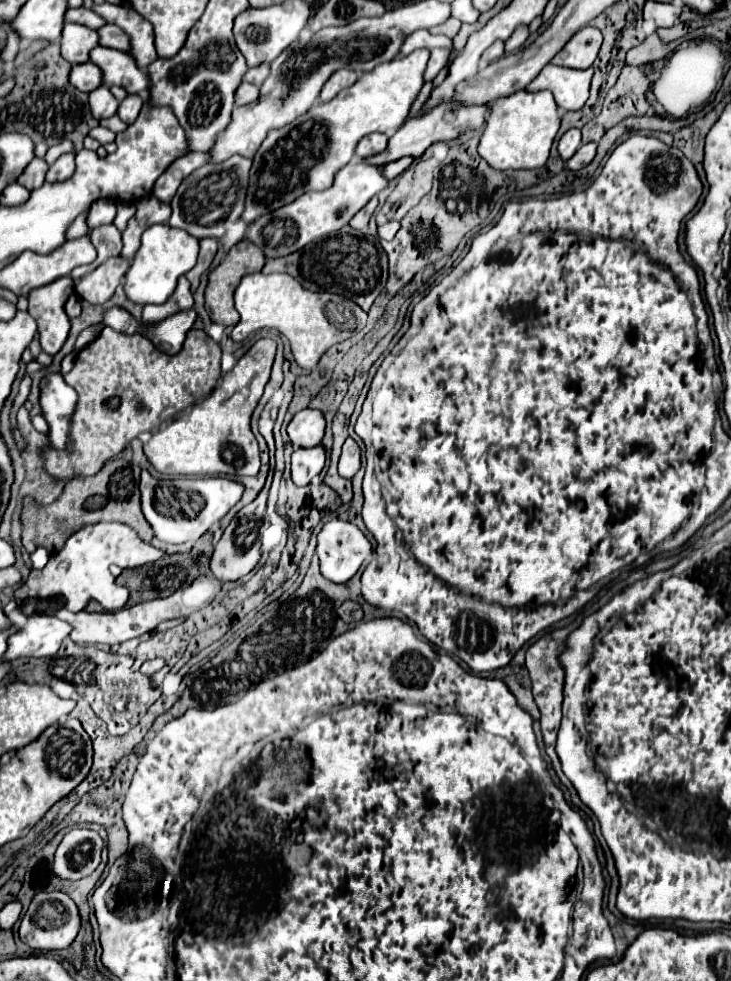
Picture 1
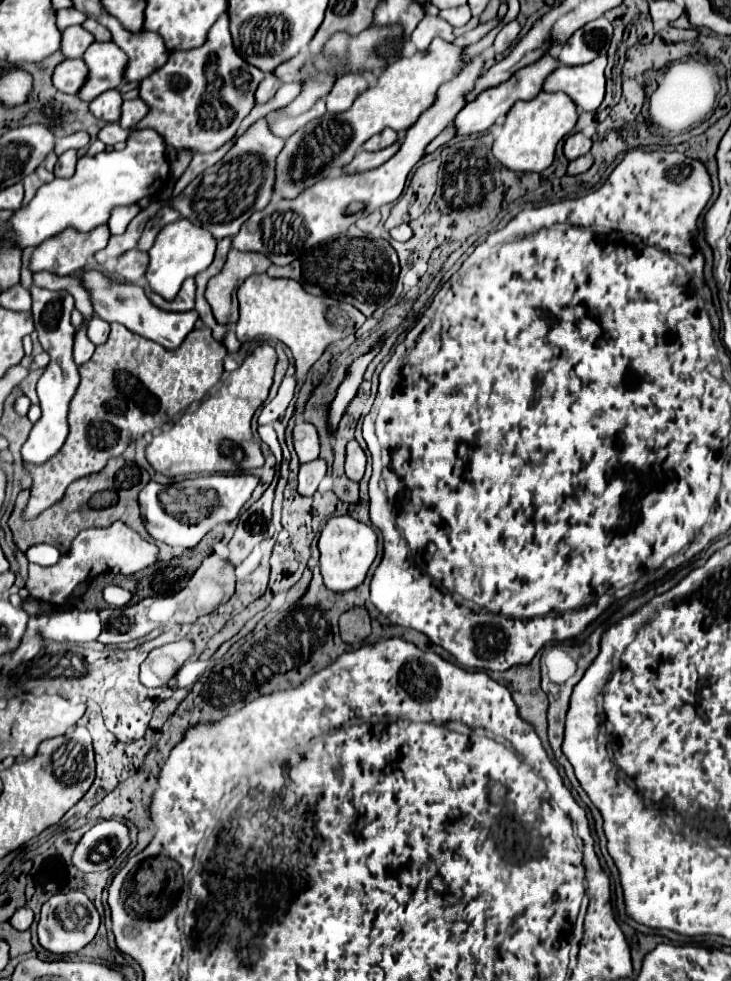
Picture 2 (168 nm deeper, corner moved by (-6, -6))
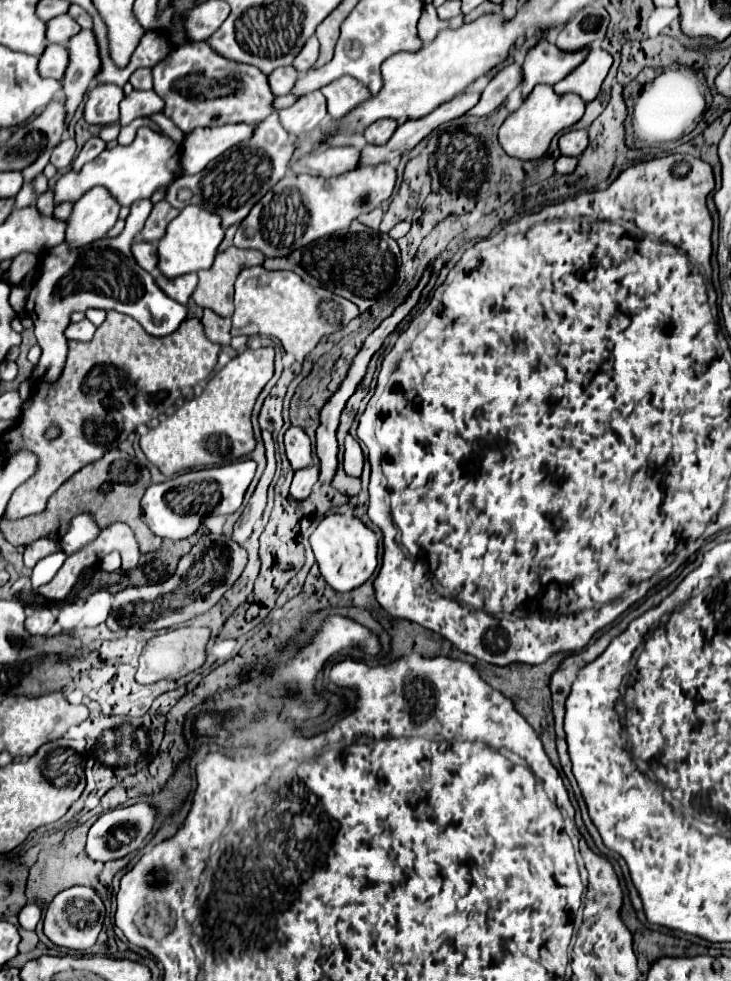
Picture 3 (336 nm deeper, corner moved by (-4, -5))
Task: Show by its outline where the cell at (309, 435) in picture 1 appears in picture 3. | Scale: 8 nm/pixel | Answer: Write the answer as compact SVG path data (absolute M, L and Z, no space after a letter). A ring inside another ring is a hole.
M290 428L284 434L284 448L286 448L286 458L290 460L292 470L302 470L310 466L312 462L312 444L310 438L302 428Z

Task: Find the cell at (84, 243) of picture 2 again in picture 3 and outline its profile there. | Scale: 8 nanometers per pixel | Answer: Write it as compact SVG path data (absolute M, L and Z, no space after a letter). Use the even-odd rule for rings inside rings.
M90 188L90 192L74 204L74 212L68 218L66 242L80 248L106 236L106 232L116 224L118 212L120 208L114 204L114 196L110 196L106 188Z

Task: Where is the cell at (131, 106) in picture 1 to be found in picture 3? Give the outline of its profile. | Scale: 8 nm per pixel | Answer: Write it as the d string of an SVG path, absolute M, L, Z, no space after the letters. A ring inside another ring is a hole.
M132 90L120 102L120 124L126 126L134 118L152 116L164 108L164 100L152 90Z

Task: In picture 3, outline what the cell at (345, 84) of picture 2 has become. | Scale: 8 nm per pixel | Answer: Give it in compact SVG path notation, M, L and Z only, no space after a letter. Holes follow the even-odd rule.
M342 76L342 78L326 84L322 88L322 94L328 100L328 114L334 120L346 116L358 104L362 104L364 100L370 98L370 90L362 82L358 82L356 78L350 78L350 76Z

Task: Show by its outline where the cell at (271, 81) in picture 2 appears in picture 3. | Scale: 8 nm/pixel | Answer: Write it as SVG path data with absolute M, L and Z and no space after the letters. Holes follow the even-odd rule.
M284 66L284 68L276 68L270 76L270 86L272 86L272 92L276 96L284 96L284 94L290 94L290 88L294 88L296 80L298 80L298 70L294 66Z

